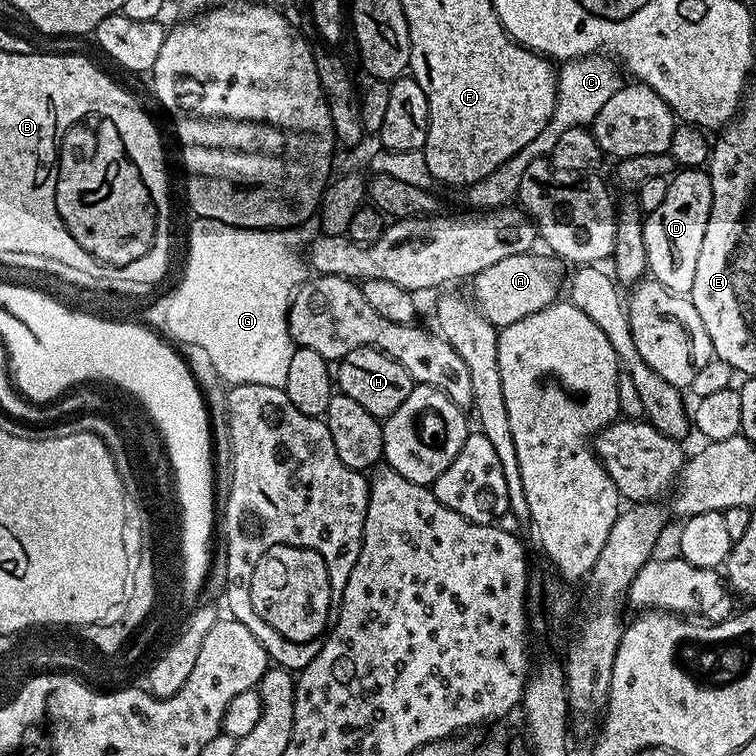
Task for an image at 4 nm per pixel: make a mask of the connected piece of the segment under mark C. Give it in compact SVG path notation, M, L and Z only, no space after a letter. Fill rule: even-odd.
M600 54L565 61L557 71L554 114L551 115L542 134L538 134L534 142L518 150L518 154L514 154L513 158L508 159L486 179L467 187L466 198L469 204L474 206L473 209L491 210L511 203L520 191L522 174L526 166L530 166L532 160L551 154L558 138L566 130L591 125L599 110L606 106L607 99L612 98L623 87L624 76L619 71L621 72L621 69L614 60Z

